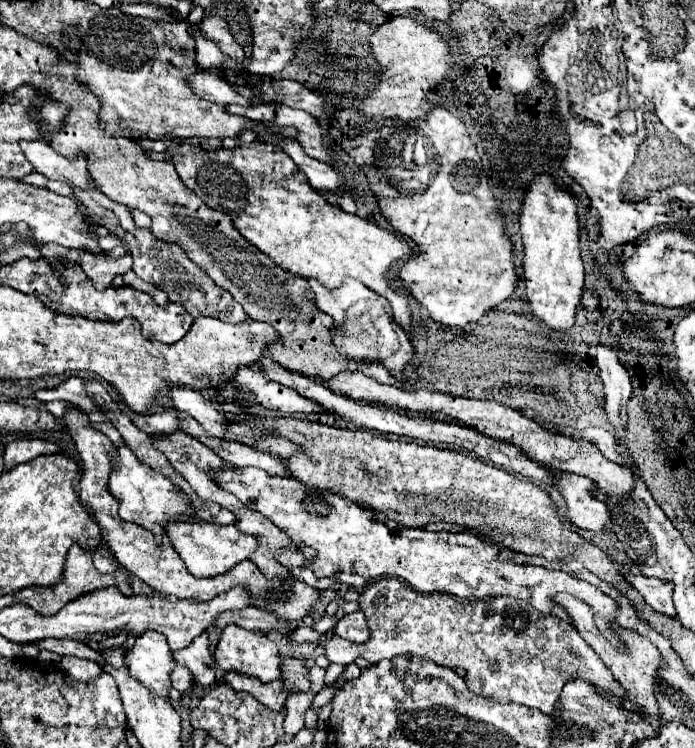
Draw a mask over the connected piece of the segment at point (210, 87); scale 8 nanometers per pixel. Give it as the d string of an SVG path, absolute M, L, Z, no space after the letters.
M198 70L192 78L192 90L198 94L198 96L204 96L206 100L212 100L212 102L218 102L218 104L242 104L242 106L248 106L248 102L234 92L234 88L218 78L218 74L214 72L204 72L204 70Z

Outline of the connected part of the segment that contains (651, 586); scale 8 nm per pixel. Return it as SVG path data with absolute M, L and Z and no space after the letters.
M626 574L626 580L644 596L644 600L656 612L662 612L666 616L676 618L676 610L672 604L672 584L664 584L662 580L646 578L646 576L634 576L634 574Z

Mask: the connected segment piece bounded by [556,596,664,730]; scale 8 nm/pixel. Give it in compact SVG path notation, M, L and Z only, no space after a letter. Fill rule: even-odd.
M556 596L556 600L560 600L560 606L570 614L572 618L572 624L576 626L576 630L580 632L580 636L592 646L592 650L600 656L600 660L612 670L614 678L628 690L628 696L626 696L626 702L628 706L626 708L636 708L640 710L642 714L648 716L648 722L654 730L660 730L664 726L664 720L662 720L662 712L660 712L660 706L658 706L658 700L654 698L654 680L658 676L658 670L662 666L662 656L658 652L656 646L652 646L652 642L648 642L646 638L642 638L640 634L636 634L634 630L624 630L624 628L616 628L616 632L620 632L620 640L624 640L624 644L628 644L628 652L618 652L616 648L612 648L612 644L602 636L602 632L598 630L594 618L592 618L592 610L582 602L582 600L576 600L574 596Z

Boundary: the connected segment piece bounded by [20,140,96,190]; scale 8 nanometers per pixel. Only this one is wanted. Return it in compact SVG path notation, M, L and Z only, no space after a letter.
M32 140L20 146L26 158L32 162L34 170L42 172L46 178L68 186L78 186L82 190L96 186L88 172L88 156L84 152L78 152L74 158L66 158L44 140Z

